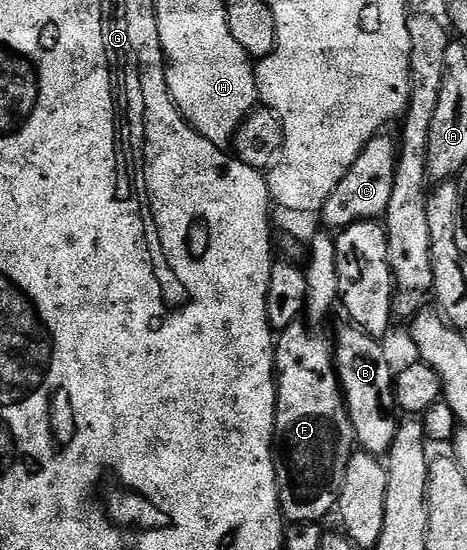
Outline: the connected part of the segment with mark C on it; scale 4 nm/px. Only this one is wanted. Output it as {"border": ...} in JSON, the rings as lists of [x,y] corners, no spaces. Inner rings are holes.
{"border":[[[380,135],[374,137],[361,151],[359,158],[349,167],[345,179],[333,187],[333,195],[325,199],[321,210],[321,218],[328,230],[338,231],[348,229],[362,221],[379,221],[386,218],[389,199],[393,195],[393,179],[397,171],[399,155],[397,141],[393,136]]]}

